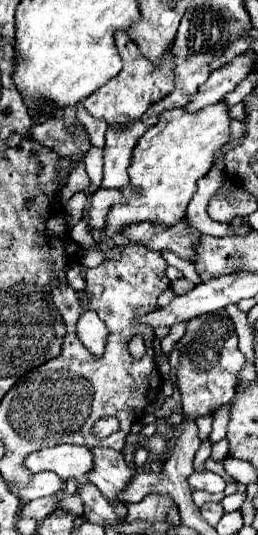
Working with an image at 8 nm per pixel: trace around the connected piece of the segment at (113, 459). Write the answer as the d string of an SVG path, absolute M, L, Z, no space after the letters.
M96 447L92 449L94 467L88 475L88 481L94 483L110 501L118 501L118 493L128 485L128 479L136 473L130 469L120 451Z

